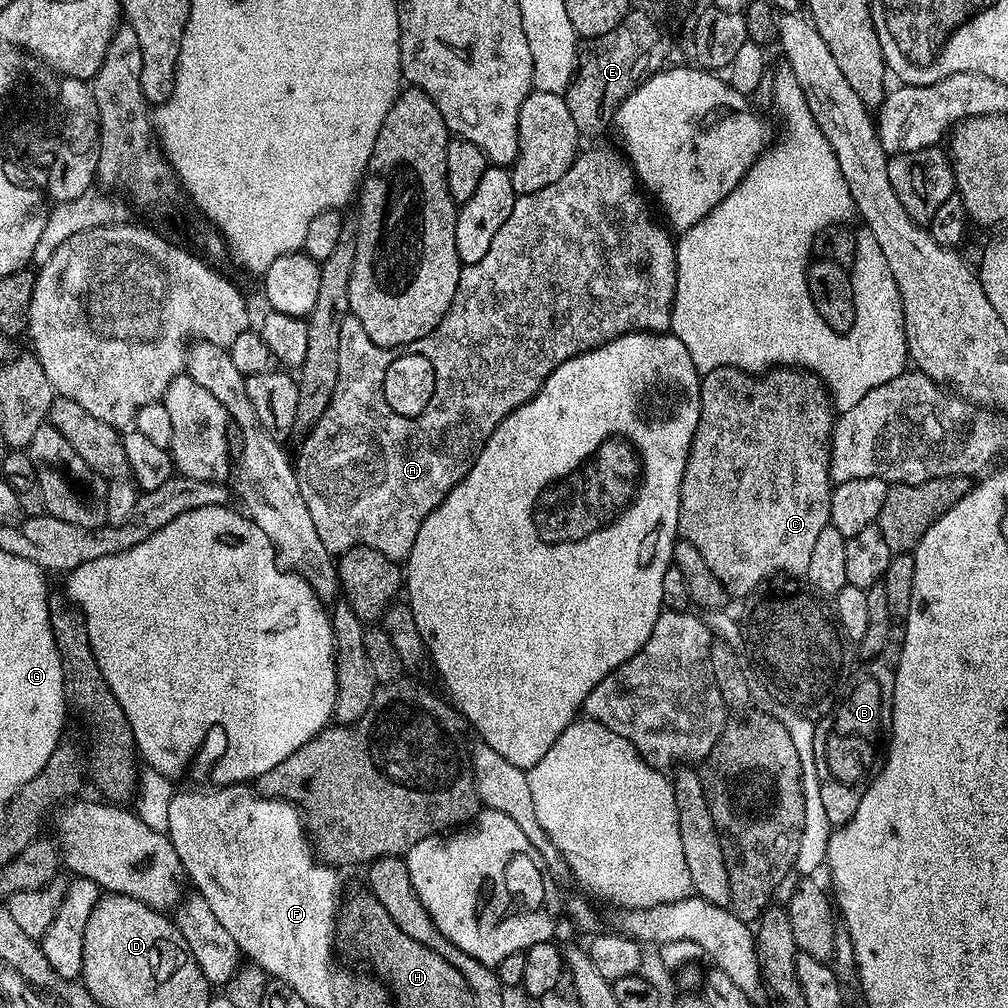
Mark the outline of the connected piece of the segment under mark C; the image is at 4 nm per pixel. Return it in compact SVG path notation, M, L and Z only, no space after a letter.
M777 366L763 374L743 372L740 368L719 368L703 373L700 381L700 413L698 426L692 439L692 446L686 470L680 487L680 509L678 510L679 539L690 542L702 558L711 564L714 578L722 582L729 597L748 596L763 580L785 572L788 576L803 577L814 555L814 545L818 543L818 534L830 526L830 498L832 497L832 475L828 469L830 463L830 445L832 442L832 425L834 423L834 405L819 376L798 368Z

